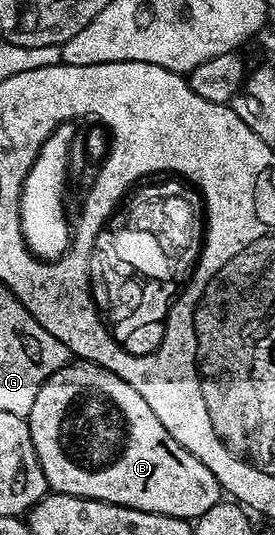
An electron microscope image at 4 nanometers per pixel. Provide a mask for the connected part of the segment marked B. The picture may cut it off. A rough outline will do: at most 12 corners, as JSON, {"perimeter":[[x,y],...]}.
{"perimeter":[[71,360],[28,420],[55,493],[187,519],[223,500],[132,383]]}

